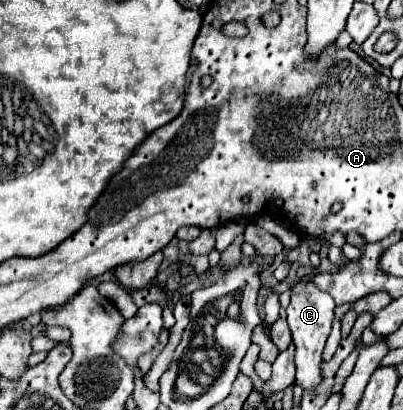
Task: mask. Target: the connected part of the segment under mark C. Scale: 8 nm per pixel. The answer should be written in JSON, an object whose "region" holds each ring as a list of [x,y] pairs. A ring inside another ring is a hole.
{"region":[[[297,281],[293,285],[293,293],[291,293],[291,303],[287,307],[287,323],[293,335],[293,343],[295,343],[295,365],[297,365],[297,381],[295,385],[299,385],[305,391],[313,391],[315,387],[319,387],[323,383],[323,375],[321,375],[321,353],[325,347],[325,341],[331,333],[331,323],[333,323],[333,309],[335,309],[335,301],[329,293],[323,293],[317,285],[313,283],[301,283]]]}

